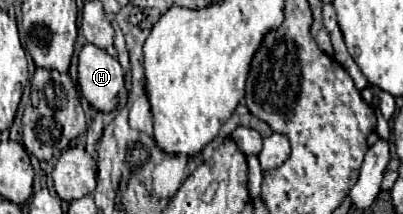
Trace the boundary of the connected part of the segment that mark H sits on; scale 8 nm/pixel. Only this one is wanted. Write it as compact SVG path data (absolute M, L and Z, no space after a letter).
M91 43L79 51L79 89L81 95L99 111L113 111L125 87L123 67L117 57Z

